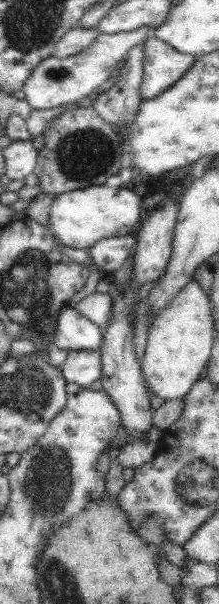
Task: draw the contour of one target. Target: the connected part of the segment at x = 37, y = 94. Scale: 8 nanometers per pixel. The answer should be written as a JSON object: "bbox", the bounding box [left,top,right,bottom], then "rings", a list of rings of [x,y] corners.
{"bbox":[23,26,154,109],"rings":[[[139,26],[133,31],[117,32],[114,34],[100,33],[97,39],[82,52],[57,57],[51,54],[39,61],[23,85],[26,102],[32,109],[51,109],[65,103],[87,102],[94,95],[98,87],[106,83],[111,77],[111,71],[117,63],[125,57],[127,50],[145,41],[148,33],[154,31],[153,26]]]}

